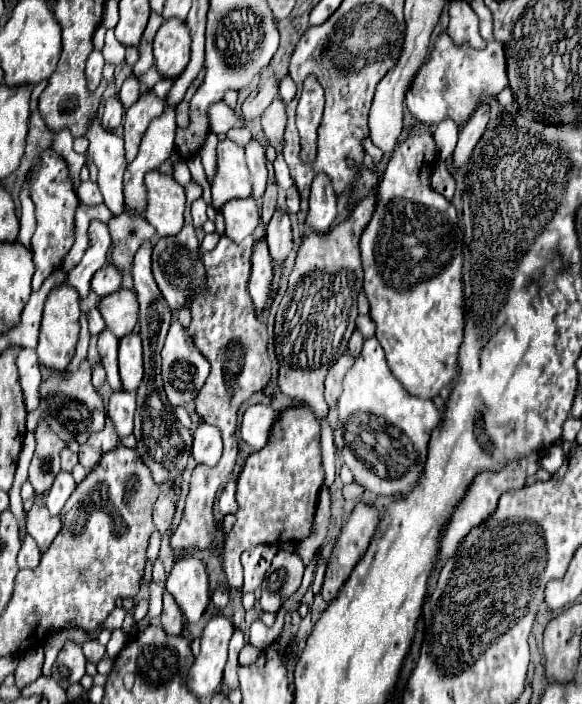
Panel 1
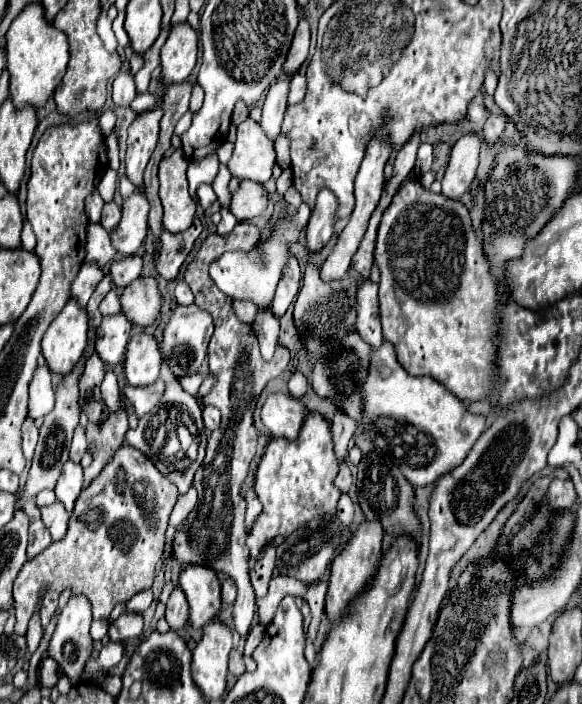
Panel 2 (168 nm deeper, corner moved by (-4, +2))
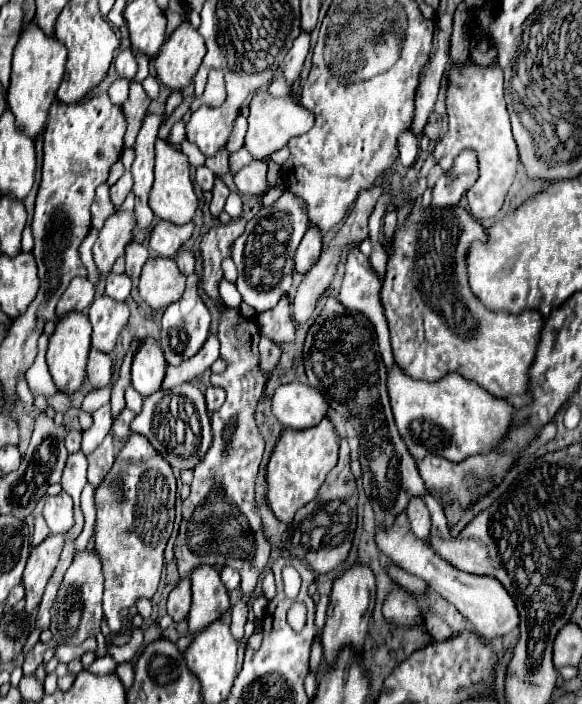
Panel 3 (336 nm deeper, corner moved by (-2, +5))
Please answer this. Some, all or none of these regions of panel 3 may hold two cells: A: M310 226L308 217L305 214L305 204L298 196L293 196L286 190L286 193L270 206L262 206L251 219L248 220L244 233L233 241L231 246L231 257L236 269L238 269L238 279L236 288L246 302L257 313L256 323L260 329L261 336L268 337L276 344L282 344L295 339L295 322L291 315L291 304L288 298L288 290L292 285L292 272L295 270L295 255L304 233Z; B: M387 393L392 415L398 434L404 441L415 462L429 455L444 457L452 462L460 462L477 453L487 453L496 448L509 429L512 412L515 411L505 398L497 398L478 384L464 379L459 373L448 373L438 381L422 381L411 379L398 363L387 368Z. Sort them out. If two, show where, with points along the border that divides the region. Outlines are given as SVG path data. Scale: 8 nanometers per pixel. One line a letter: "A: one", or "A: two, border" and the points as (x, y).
A: two, border (287, 292), (285, 291), (282, 294), (279, 301), (273, 307), (256, 315)
B: one

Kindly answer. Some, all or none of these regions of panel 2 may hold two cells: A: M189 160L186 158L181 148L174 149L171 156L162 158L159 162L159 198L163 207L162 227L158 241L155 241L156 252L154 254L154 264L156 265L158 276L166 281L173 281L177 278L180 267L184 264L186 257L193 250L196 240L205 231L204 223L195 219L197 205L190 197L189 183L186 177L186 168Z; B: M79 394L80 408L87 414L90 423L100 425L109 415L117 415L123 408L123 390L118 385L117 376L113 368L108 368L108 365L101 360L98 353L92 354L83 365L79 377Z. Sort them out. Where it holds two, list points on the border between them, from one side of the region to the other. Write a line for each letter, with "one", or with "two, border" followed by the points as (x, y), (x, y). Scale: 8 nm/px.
A: two, border (194, 218), (193, 222), (183, 231), (174, 233), (166, 229), (163, 230)
B: two, border (108, 368), (100, 383), (100, 394), (108, 415)

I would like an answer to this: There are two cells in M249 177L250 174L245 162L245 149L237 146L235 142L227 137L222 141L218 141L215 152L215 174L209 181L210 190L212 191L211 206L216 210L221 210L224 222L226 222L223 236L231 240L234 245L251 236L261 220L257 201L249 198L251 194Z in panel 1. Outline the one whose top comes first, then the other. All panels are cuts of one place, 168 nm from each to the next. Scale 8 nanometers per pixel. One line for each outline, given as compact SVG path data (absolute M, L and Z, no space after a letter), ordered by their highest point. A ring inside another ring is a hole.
M225 137L215 152L215 174L211 177L212 208L221 210L227 202L248 198L251 194L245 149Z
M249 197L227 202L221 212L226 222L223 236L231 240L234 245L251 236L261 220L257 201Z

